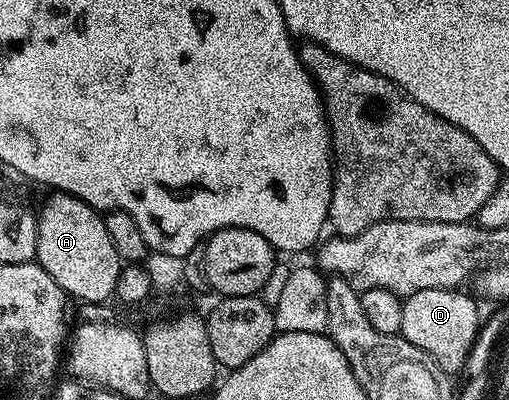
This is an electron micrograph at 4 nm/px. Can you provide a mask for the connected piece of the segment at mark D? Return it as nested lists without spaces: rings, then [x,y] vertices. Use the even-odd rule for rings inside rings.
[[[420,289],[420,293],[405,296],[402,301],[404,321],[400,334],[412,345],[424,349],[451,377],[463,370],[480,328],[477,305],[462,293],[458,289]]]

